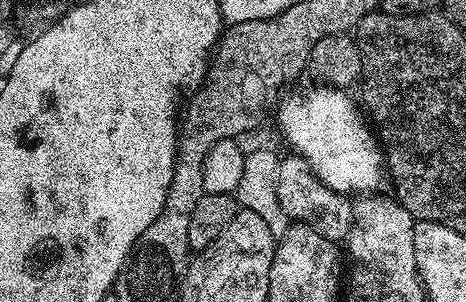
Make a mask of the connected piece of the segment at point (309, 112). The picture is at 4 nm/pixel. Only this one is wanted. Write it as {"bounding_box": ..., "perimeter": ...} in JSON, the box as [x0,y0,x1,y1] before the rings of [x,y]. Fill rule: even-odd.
{"bounding_box":[278,85,385,197],"perimeter":[[[319,85],[316,88],[316,91],[311,91],[308,95],[291,95],[278,104],[279,127],[283,130],[288,145],[291,146],[290,150],[307,162],[319,182],[329,189],[338,191],[340,196],[359,197],[364,193],[378,192],[382,188],[379,186],[382,185],[383,179],[385,183],[385,155],[381,150],[380,140],[373,134],[360,104],[356,100],[355,104],[347,96],[350,94],[338,87]]]}

